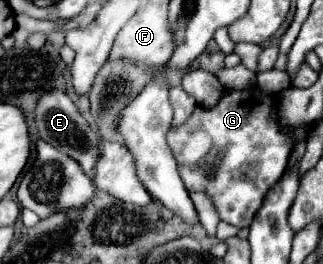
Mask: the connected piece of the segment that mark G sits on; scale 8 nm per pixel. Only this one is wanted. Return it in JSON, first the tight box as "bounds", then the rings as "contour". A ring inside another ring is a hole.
{"bounds":[167,88,307,228],"contour":[[[243,88],[243,90],[225,90],[221,94],[221,100],[213,108],[201,108],[195,106],[193,114],[181,124],[171,126],[167,132],[167,144],[177,160],[181,180],[191,192],[201,192],[209,196],[213,202],[219,218],[227,224],[247,228],[263,204],[265,194],[269,188],[283,176],[287,158],[295,146],[295,142],[303,140],[307,132],[307,126],[297,126],[293,132],[287,130],[283,124],[279,124],[277,116],[277,98],[263,92],[261,88]]]}

